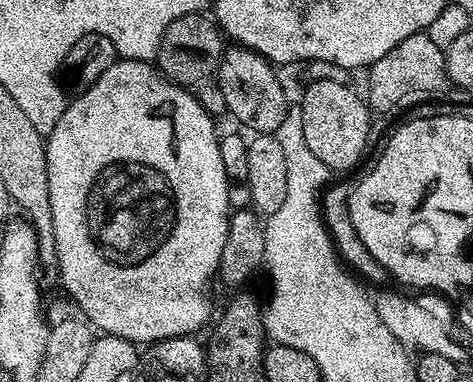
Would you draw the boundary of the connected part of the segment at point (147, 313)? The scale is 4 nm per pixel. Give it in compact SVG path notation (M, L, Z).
M119 58L108 69L104 69L104 73L100 73L98 80L84 94L71 98L66 103L60 121L56 121L56 125L50 131L46 139L46 160L48 161L48 197L52 197L52 229L54 230L54 244L56 245L56 257L58 258L56 272L58 271L59 277L62 278L63 289L74 298L75 305L83 311L79 312L84 316L86 322L101 332L102 335L115 335L135 345L149 345L160 342L162 339L193 336L206 322L208 322L207 324L211 322L210 279L212 283L212 280L218 274L218 262L220 261L220 253L224 253L224 237L228 237L228 221L232 210L228 201L228 183L224 173L224 164L220 162L220 145L218 144L220 135L219 132L214 132L214 123L216 123L215 116L207 113L200 105L200 101L196 101L196 97L190 95L185 87L177 87L172 80L167 79L158 70L157 66L150 63L141 63L138 59Z

